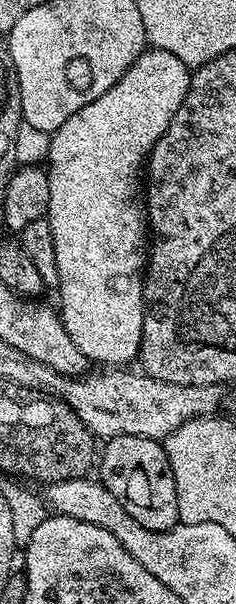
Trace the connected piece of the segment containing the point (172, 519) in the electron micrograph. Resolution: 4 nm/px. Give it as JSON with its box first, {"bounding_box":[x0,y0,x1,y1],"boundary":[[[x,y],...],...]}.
{"bounding_box":[98,436,181,532],"boundary":[[[114,436],[105,444],[108,445],[104,453],[98,456],[98,479],[118,502],[122,502],[122,510],[126,510],[134,522],[146,526],[146,530],[161,532],[181,523],[178,490],[167,447],[159,440],[141,436]]]}

